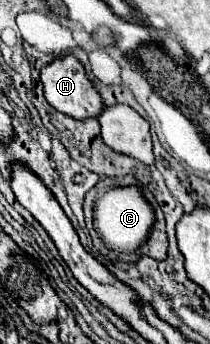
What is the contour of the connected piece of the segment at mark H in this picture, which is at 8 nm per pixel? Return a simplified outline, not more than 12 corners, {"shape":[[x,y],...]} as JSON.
{"shape":[[67,54],[41,68],[45,100],[85,120],[105,108],[83,64]]}

